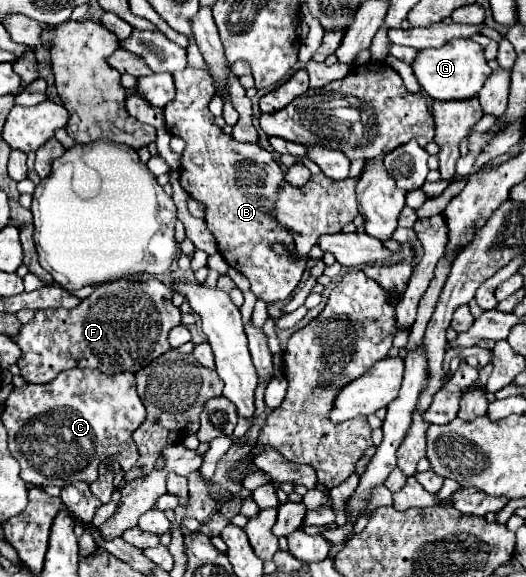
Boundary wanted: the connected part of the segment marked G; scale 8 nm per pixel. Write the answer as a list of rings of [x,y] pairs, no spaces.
[[[451,40],[447,46],[421,50],[413,62],[413,72],[421,84],[421,90],[433,100],[471,100],[491,76],[483,48],[473,40]]]

